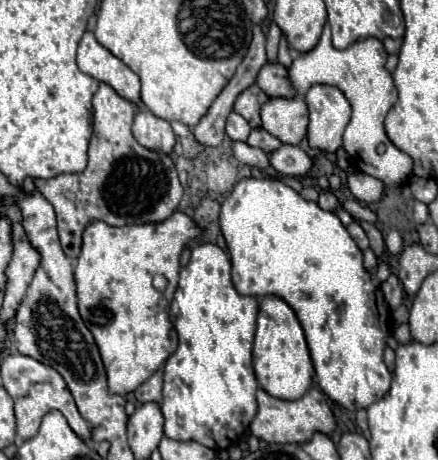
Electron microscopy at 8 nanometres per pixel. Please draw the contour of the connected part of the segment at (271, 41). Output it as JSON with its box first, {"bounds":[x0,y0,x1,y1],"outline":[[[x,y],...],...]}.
{"bounds":[266,22,282,64],"outline":[[[272,22],[270,30],[268,30],[268,36],[266,36],[266,54],[268,54],[268,60],[272,64],[278,62],[278,42],[280,42],[280,36],[282,36],[280,28]]]}

